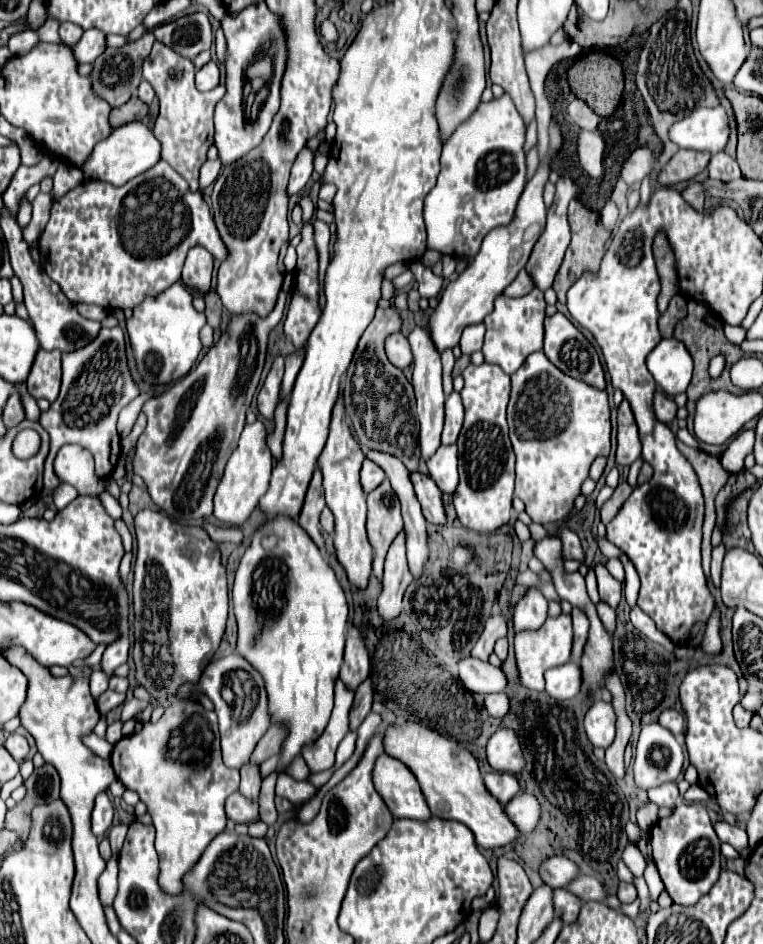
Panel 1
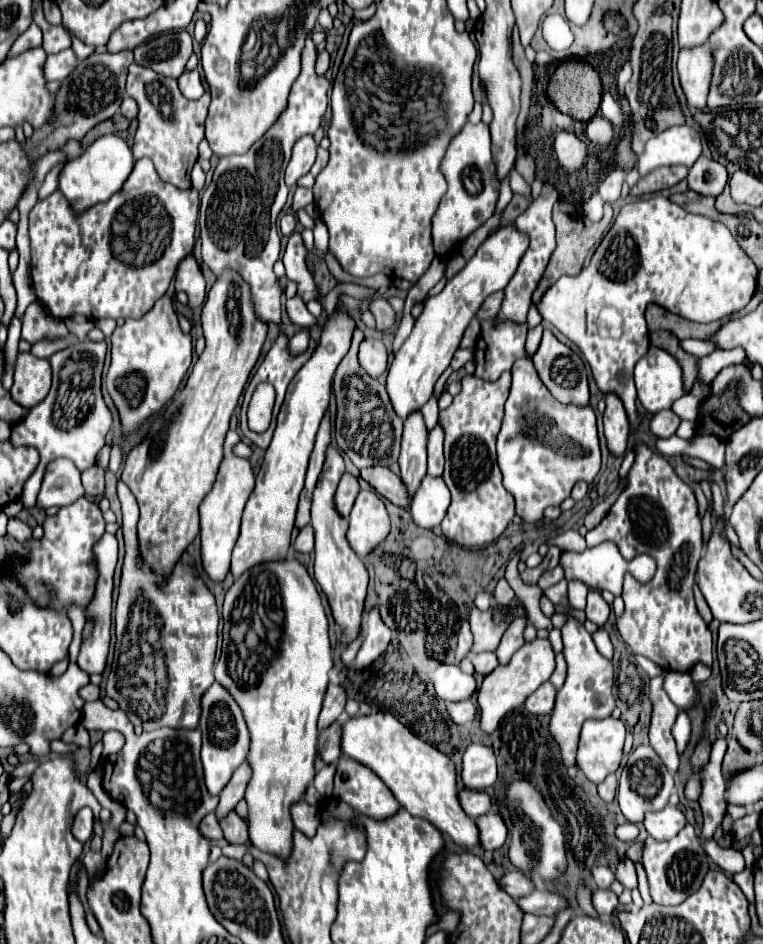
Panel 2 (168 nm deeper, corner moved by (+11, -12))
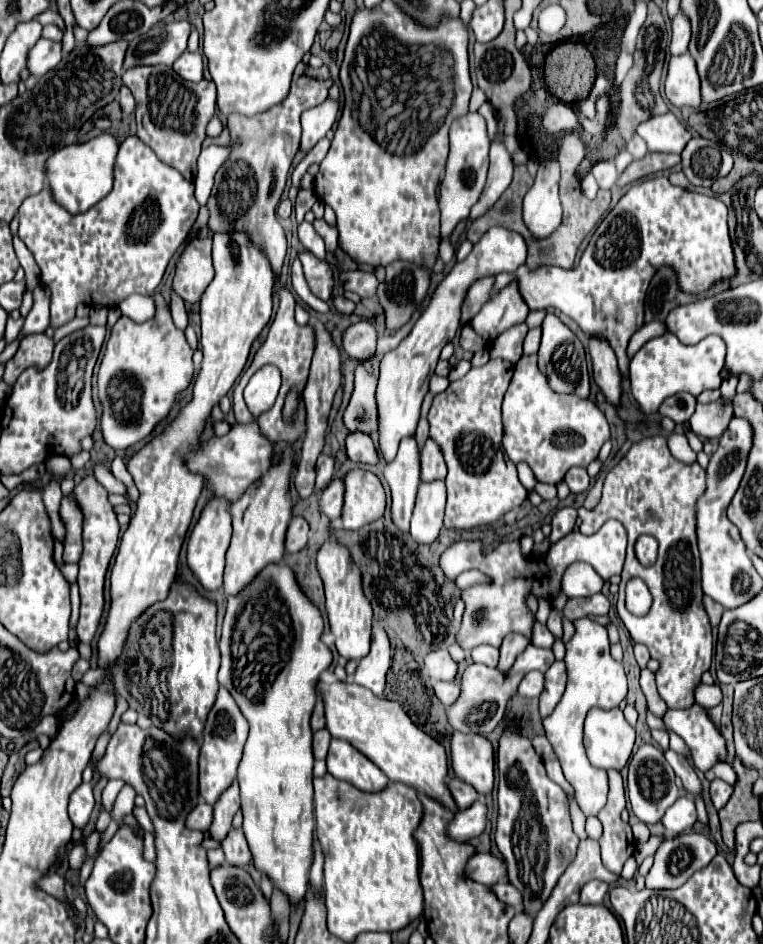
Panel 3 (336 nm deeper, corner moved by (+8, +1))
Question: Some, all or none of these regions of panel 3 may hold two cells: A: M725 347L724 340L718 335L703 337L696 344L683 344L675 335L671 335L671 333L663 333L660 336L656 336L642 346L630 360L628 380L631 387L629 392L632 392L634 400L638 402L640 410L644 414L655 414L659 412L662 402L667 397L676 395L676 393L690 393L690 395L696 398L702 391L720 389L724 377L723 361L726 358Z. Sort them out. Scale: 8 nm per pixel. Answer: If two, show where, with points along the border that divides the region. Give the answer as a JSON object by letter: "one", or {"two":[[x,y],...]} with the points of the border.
{"A":"one"}

